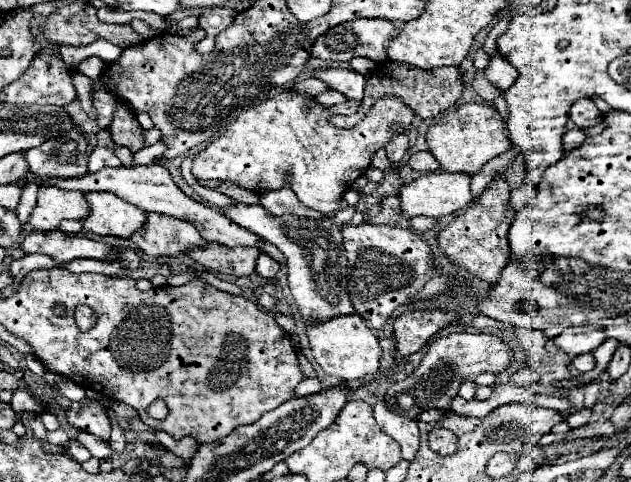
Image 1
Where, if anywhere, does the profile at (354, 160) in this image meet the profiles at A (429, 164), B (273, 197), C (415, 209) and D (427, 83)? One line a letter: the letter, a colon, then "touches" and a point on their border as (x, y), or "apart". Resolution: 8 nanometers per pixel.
A: apart
B: touches (297, 199)
C: apart
D: touches (408, 105)

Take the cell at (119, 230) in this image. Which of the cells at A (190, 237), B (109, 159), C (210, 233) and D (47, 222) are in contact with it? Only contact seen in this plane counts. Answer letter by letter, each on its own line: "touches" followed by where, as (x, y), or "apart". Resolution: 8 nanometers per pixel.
A: touches (142, 227)
B: apart
C: touches (119, 197)
D: touches (89, 207)

